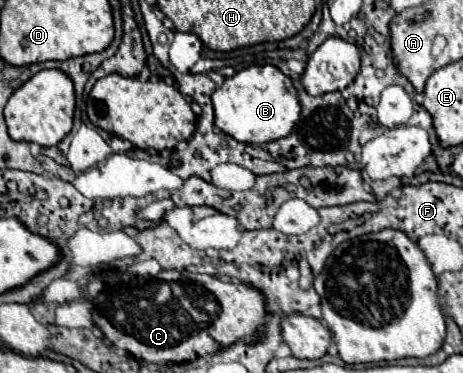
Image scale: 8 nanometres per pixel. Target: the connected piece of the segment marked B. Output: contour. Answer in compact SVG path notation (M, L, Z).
M252 65L226 79L214 93L214 123L242 143L268 143L286 137L300 119L300 103L292 81L272 65Z

